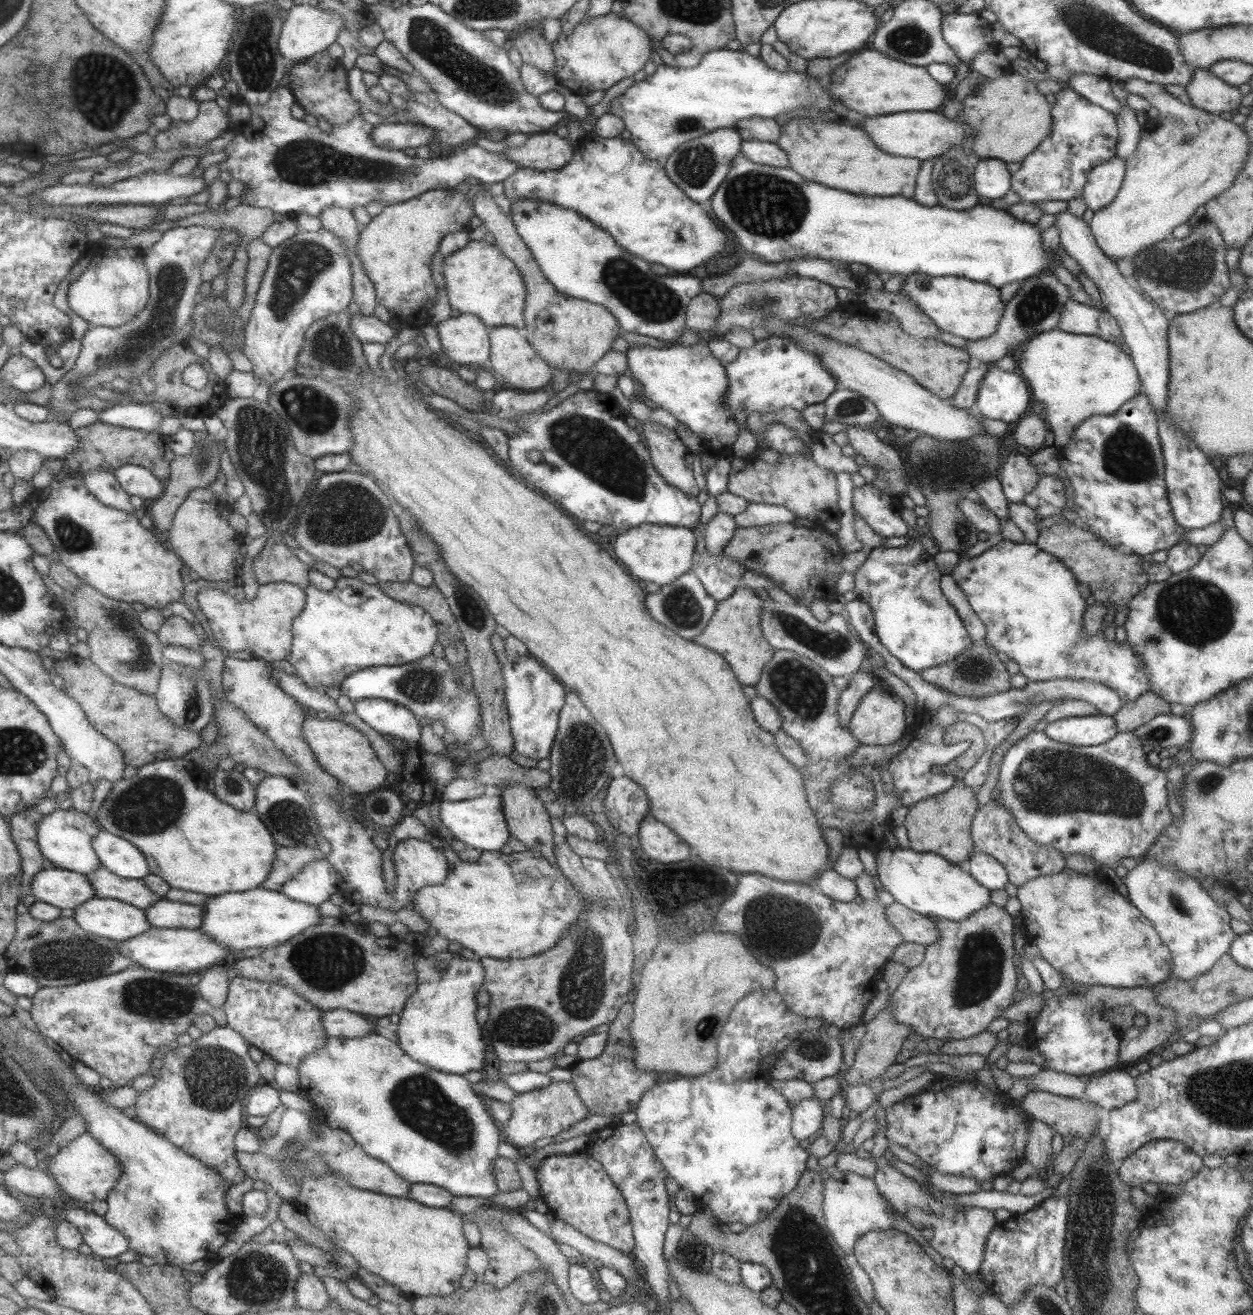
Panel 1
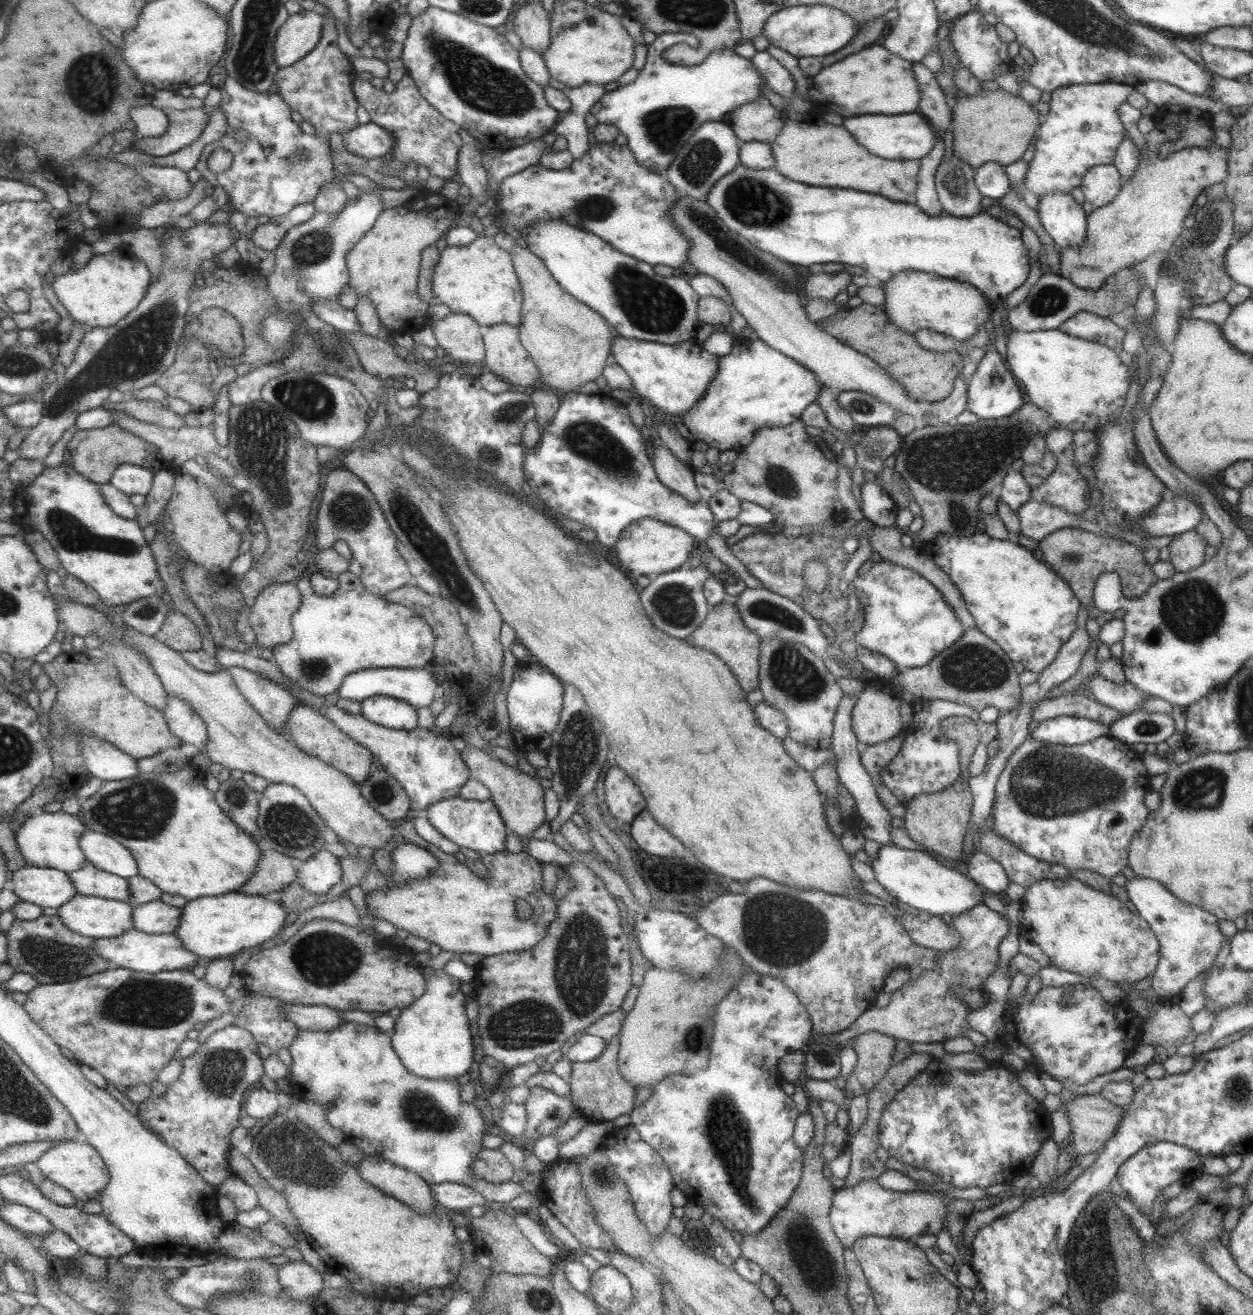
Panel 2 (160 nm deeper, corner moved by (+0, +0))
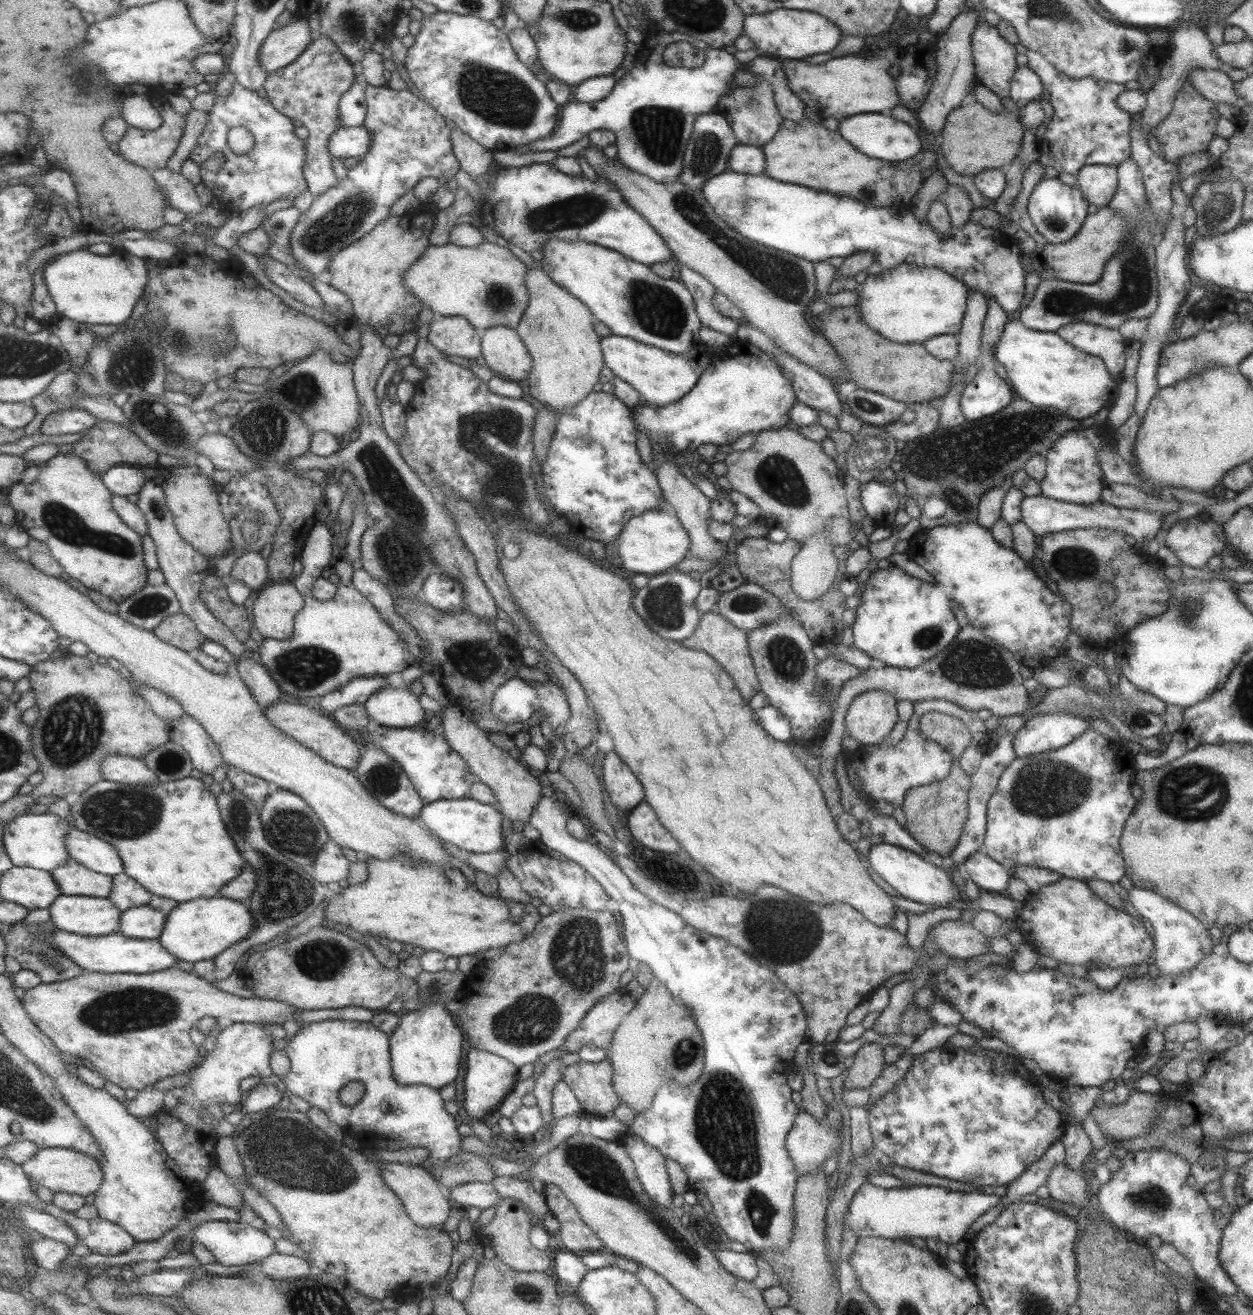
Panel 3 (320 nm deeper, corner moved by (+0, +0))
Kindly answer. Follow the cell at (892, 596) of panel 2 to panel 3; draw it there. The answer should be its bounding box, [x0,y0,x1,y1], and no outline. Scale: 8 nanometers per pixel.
[852,565,960,669]

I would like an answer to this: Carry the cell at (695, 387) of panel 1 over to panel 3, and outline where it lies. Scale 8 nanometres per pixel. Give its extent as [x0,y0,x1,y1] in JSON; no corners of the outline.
[600,335,711,406]

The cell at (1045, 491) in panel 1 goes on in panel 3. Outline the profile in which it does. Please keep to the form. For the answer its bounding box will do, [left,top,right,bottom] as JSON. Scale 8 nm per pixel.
[1040,425,1113,506]

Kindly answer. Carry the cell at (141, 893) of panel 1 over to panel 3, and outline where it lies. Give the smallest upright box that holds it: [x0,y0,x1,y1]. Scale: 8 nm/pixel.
[52,859,114,898]

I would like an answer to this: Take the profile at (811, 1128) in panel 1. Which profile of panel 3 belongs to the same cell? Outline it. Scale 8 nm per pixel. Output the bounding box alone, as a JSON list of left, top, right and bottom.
[784,1107,841,1177]

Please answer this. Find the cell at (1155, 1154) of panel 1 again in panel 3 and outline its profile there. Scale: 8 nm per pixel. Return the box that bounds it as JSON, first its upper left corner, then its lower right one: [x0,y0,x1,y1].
[1095,1148,1237,1295]

